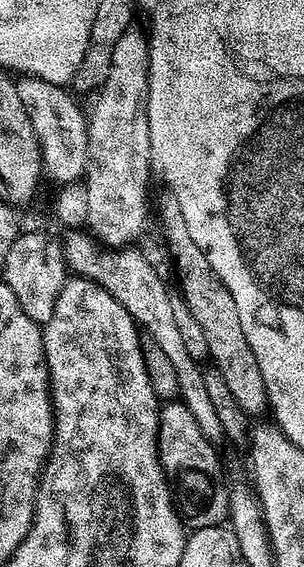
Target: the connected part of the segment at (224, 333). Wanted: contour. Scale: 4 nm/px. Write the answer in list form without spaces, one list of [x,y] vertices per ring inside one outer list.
[[[164,192],[160,198],[160,230],[164,233],[164,242],[168,245],[168,254],[176,265],[176,276],[180,280],[179,293],[184,299],[186,308],[202,324],[202,332],[206,336],[206,344],[211,363],[222,372],[222,378],[230,387],[234,400],[238,400],[238,408],[242,408],[250,416],[260,416],[269,409],[268,389],[262,380],[262,368],[258,368],[258,356],[254,356],[254,348],[250,348],[250,340],[246,340],[246,332],[242,332],[242,320],[238,320],[238,304],[234,304],[234,296],[226,288],[226,284],[214,272],[206,252],[194,244],[190,231],[186,228],[186,220],[182,220],[182,208],[171,192]]]

